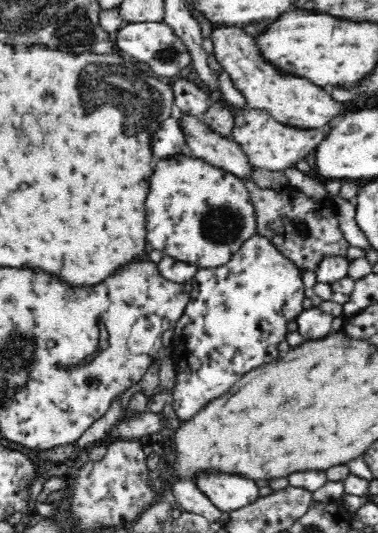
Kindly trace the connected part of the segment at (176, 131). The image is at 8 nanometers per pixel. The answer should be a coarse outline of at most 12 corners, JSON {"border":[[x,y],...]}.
{"border":[[175,113],[153,139],[154,160],[188,153],[181,118]]}

